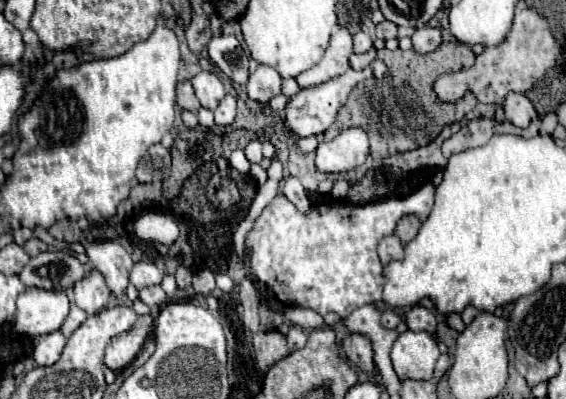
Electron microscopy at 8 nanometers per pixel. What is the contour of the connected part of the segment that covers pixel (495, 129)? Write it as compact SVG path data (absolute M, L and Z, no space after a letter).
M480 118L480 120L470 122L468 126L464 126L452 138L448 138L442 144L442 152L444 152L446 158L450 158L452 154L458 154L458 152L464 152L468 148L476 148L476 146L486 144L494 134L516 134L516 136L530 138L530 136L536 136L538 134L538 126L540 126L540 120L534 120L528 130L520 130L520 128L514 128L508 122L498 124L494 120L482 120Z

